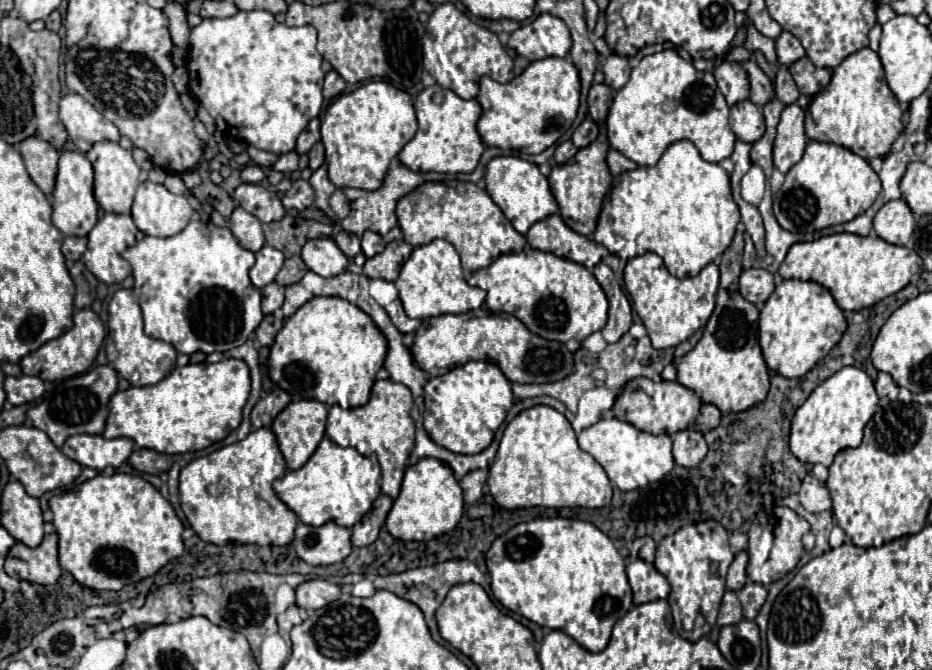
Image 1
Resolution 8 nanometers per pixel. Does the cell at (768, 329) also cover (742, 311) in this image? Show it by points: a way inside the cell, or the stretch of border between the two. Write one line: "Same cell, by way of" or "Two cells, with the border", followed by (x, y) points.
Two cells, with the border (760, 309), (758, 325), (759, 342), (764, 359), (766, 360), (766, 363), (768, 364), (771, 373)

